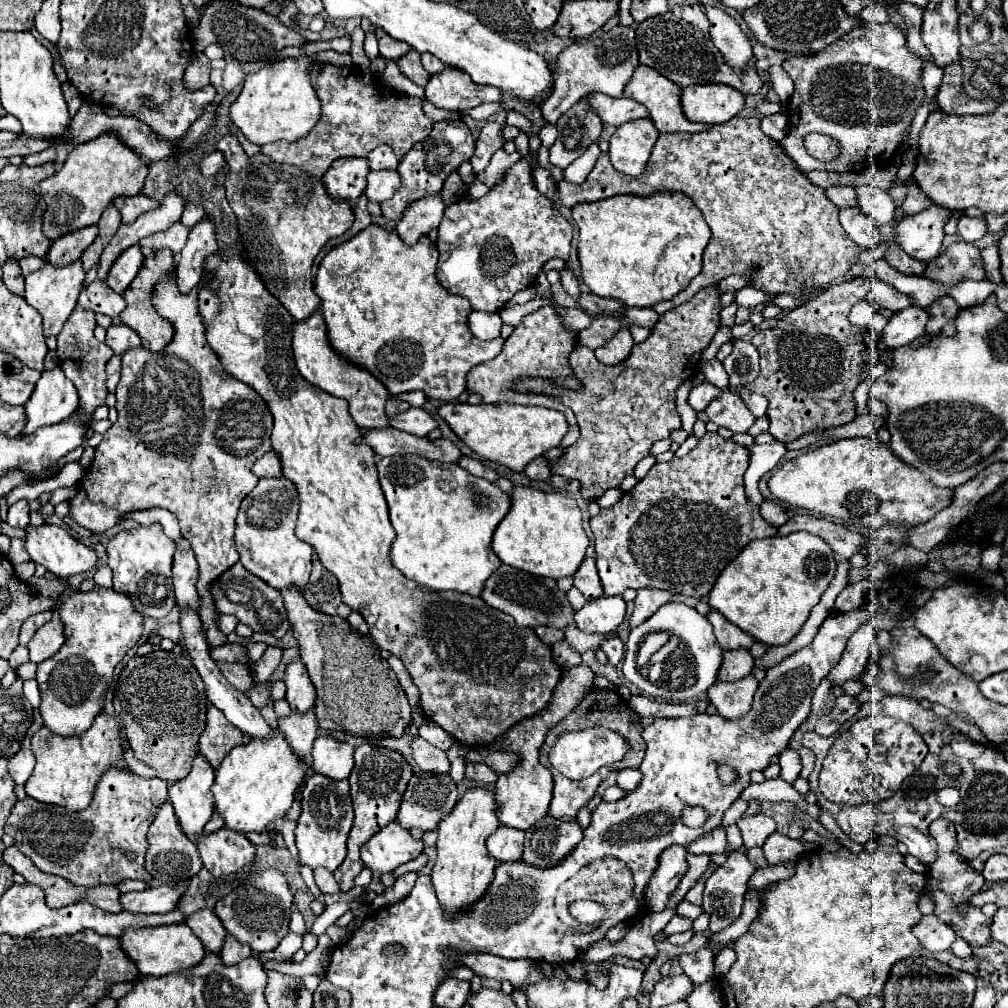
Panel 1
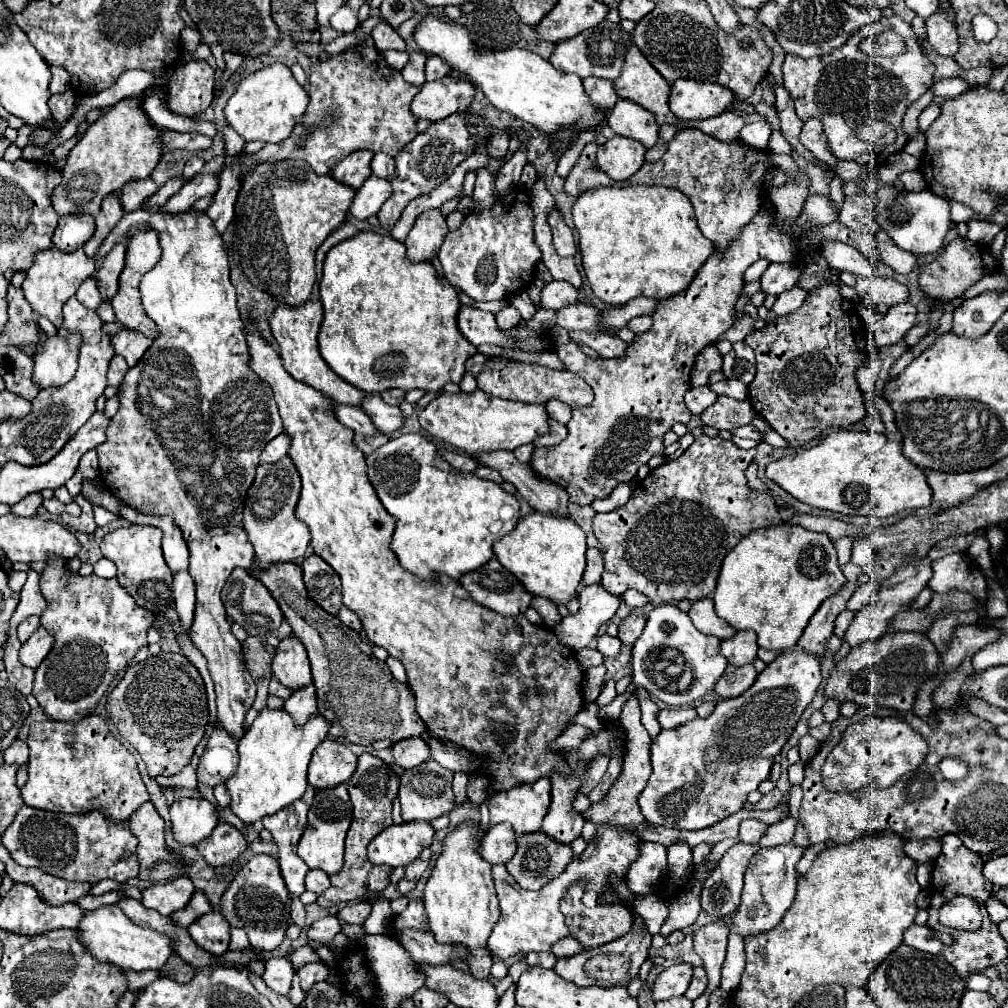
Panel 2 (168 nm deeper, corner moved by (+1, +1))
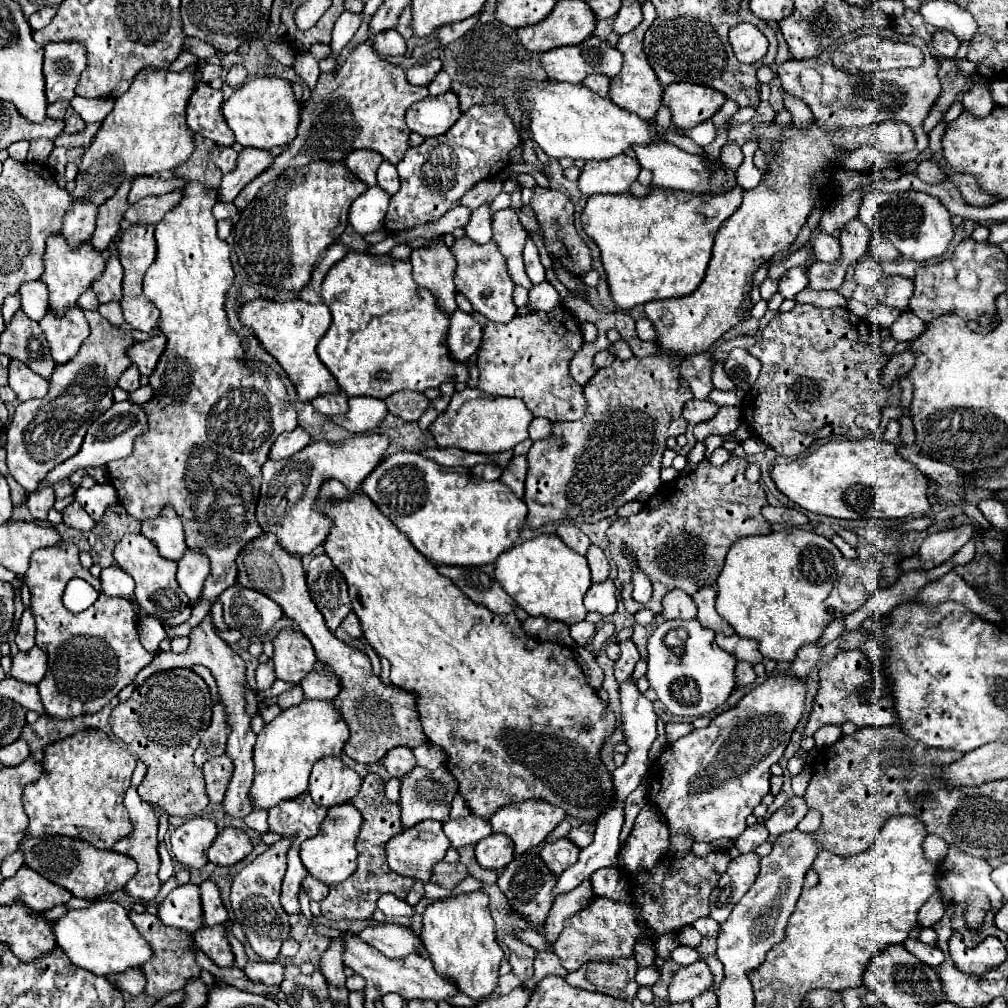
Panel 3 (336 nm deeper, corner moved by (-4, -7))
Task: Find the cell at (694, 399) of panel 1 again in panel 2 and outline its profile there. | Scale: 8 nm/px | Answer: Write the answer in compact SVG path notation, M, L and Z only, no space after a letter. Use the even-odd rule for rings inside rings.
M703 385L703 387L691 387L685 395L685 405L691 409L691 413L699 415L703 413L709 405L715 403L719 395L709 387L709 385Z

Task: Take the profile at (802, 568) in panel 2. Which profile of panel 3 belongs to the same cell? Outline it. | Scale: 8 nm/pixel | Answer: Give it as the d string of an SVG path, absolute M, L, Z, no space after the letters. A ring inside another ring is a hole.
M792 527L732 545L718 581L716 609L740 637L756 639L764 657L794 661L800 647L814 643L832 619L858 611L882 583L884 575L874 563L846 559L830 539Z

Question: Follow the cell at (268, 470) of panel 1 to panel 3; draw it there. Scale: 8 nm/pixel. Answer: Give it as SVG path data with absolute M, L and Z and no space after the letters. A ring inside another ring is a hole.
M296 427L292 433L280 433L278 439L274 441L272 449L270 449L270 459L280 461L280 459L286 459L286 457L292 457L292 453L300 451L310 441L312 441L310 435L302 427Z

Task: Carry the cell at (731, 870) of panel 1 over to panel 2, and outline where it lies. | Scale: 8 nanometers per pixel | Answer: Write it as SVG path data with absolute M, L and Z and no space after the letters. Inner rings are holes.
M735 843L719 861L713 875L705 881L701 893L701 909L713 917L731 913L743 891L743 877L751 857L757 853L757 845Z

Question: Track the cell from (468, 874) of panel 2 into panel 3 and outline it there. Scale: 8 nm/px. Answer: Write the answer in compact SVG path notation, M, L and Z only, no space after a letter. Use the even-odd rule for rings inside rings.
M474 891L428 905L424 911L424 929L420 939L430 953L434 971L454 983L460 993L480 1001L498 987L498 969L504 953L496 943L494 921L484 893Z

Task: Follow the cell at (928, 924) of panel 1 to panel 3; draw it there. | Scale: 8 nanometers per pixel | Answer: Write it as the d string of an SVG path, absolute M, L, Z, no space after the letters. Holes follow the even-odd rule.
M906 939L904 941L904 947L916 957L920 959L924 965L930 965L930 967L938 967L942 961L944 961L944 953L934 947L934 945L924 945L920 943L918 939Z

